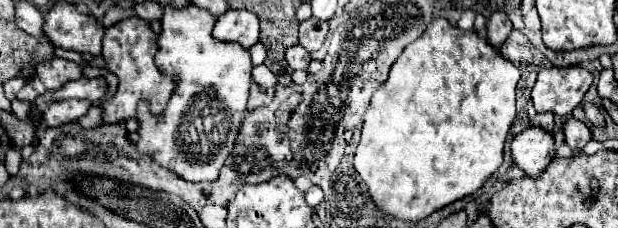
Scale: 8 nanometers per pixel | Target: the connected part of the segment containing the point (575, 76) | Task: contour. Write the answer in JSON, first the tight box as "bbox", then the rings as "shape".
{"bbox":[532,67,592,117],"shape":[[[582,67],[542,69],[532,89],[534,109],[538,113],[550,111],[558,117],[572,115],[574,107],[580,105],[590,85],[592,75]]]}

